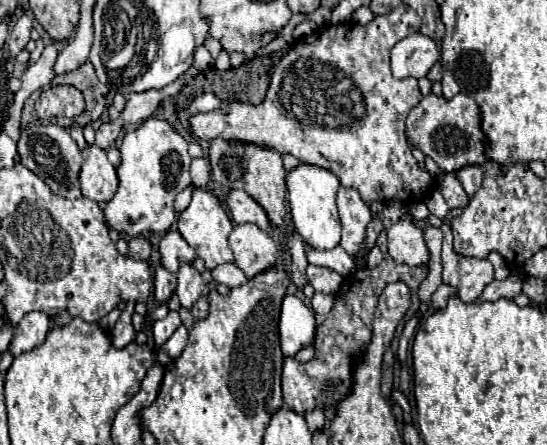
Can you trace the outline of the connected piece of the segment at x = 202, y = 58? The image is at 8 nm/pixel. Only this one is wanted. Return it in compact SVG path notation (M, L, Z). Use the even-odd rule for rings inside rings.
M200 47L196 53L194 53L194 67L198 67L198 69L202 69L202 71L206 71L206 69L210 69L214 63L212 63L214 59L212 59L212 55L210 55L210 51L208 49L204 49L204 47Z

